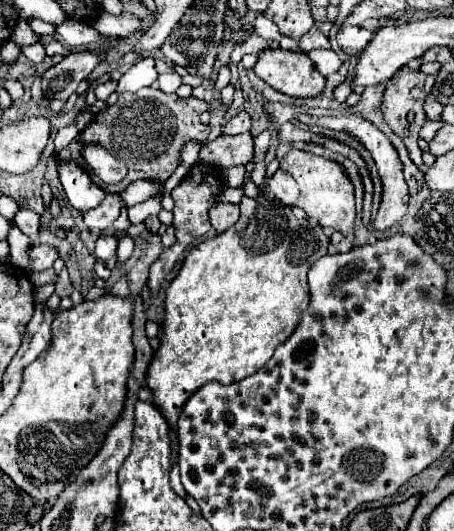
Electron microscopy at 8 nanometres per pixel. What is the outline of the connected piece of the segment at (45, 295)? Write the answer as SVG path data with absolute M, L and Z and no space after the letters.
M53 282L43 284L43 286L37 286L37 288L35 288L35 302L37 302L37 304L47 302L53 292L55 292L55 284L53 284Z

